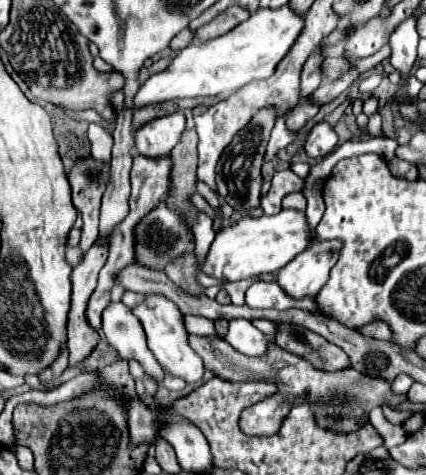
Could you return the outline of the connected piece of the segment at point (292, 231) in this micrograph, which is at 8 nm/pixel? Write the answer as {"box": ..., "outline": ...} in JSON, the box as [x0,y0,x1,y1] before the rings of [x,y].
{"box":[198,210,316,282],"outline":[[[282,210],[276,216],[244,218],[238,220],[236,224],[224,224],[218,230],[206,258],[198,264],[198,268],[202,274],[212,276],[220,282],[242,280],[262,272],[278,272],[296,254],[306,250],[306,246],[310,244],[308,240],[314,236],[316,232],[308,228],[306,216],[296,210]]]}

